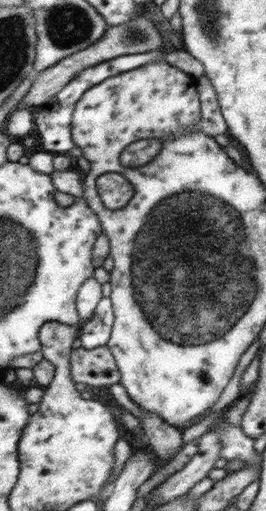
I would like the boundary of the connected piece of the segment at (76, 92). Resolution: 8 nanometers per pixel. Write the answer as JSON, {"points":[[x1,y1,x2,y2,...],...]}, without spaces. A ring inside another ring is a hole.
{"points":[[154,50,154,52,144,52,142,54,127,54,112,58,103,63,96,63,94,66,84,67,76,77,72,78,66,87,62,88,55,96,52,96,44,105,40,105,34,109,34,132,35,136,39,137,44,150,50,151,53,154,65,153,68,150,75,148,74,141,72,141,72,114,74,112,76,102,90,89,92,86,100,85,106,78,134,70,138,66,144,66,148,62,154,62,156,59,164,60,164,56,168,50],[164,50,164,52,162,52]]}

